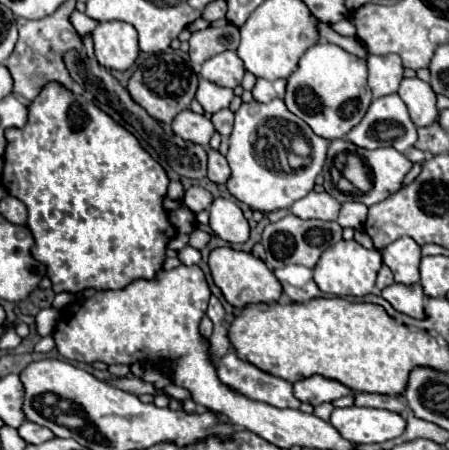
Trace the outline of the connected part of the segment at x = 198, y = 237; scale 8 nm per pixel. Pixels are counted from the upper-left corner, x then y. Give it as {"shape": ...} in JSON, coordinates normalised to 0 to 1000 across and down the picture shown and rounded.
{"shape":[[[434,509],[434,513],[421,522],[421,544],[434,549],[434,553],[452,553],[461,540],[465,540],[465,518],[457,518],[457,513],[448,513],[448,509]]]}

